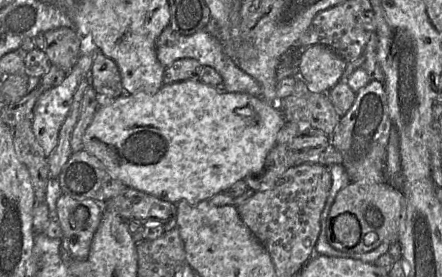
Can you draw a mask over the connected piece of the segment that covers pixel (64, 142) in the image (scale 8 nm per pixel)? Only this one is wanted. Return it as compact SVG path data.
M84 78L80 82L73 96L70 111L59 130L58 144L48 157L51 178L58 178L62 168L73 154L70 143L71 135L80 117L83 94L89 84L89 78Z

